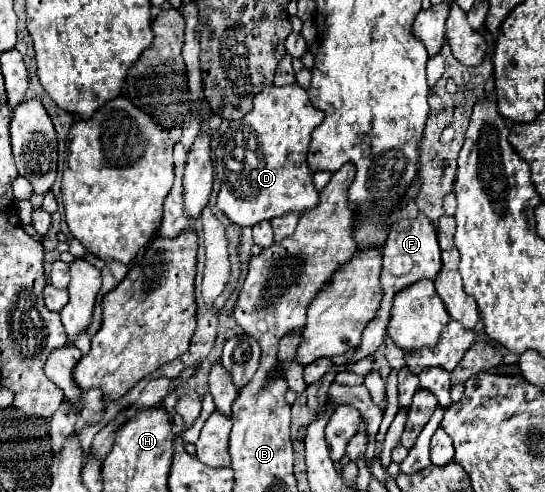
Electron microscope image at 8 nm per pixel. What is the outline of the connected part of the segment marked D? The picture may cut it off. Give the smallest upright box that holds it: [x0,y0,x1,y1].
[215,83,323,227]

